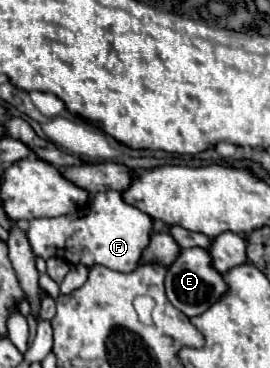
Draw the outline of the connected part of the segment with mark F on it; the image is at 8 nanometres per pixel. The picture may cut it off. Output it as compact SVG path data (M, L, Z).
M107 190L107 192L97 192L93 194L93 206L89 206L79 212L79 214L69 214L69 216L57 216L57 218L33 218L29 220L29 244L35 256L49 260L53 256L69 262L69 264L83 264L87 268L93 268L97 264L107 266L117 272L135 272L141 266L141 256L145 248L149 246L153 236L153 220L145 212L139 212L135 206L127 204L117 190Z

